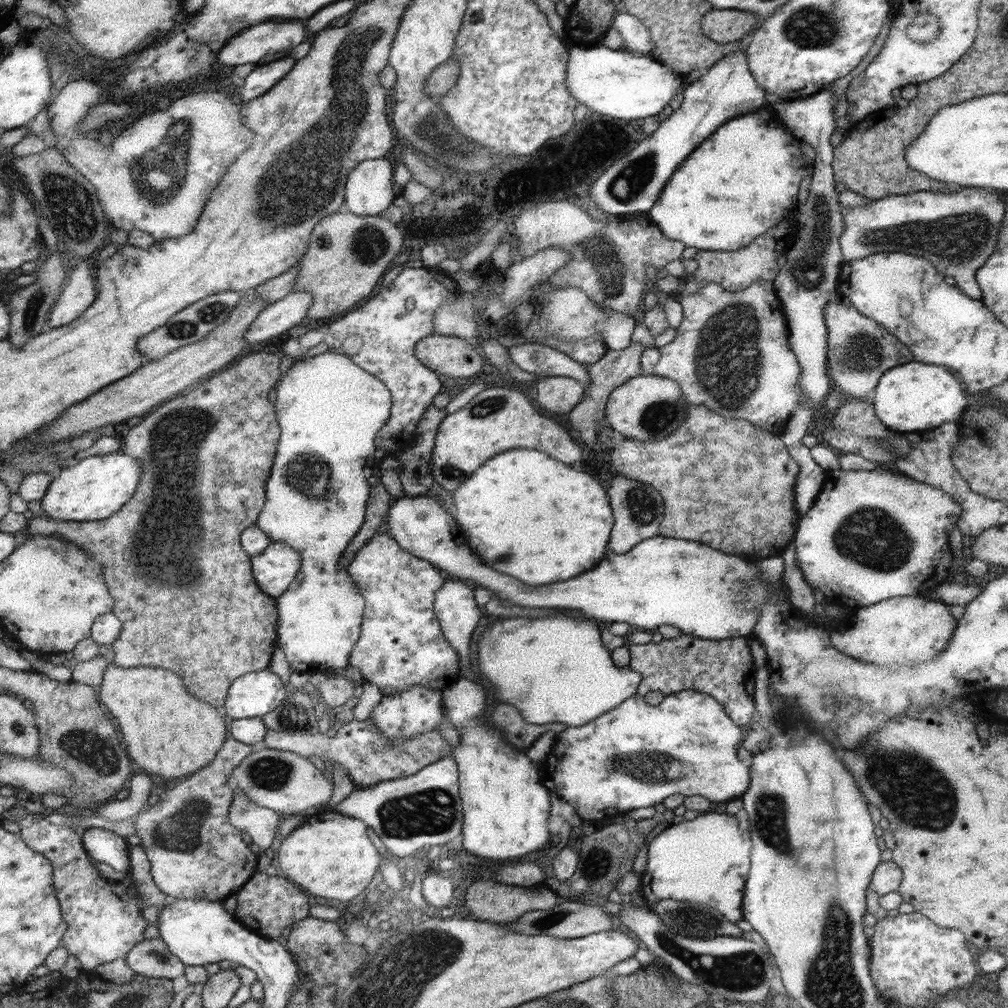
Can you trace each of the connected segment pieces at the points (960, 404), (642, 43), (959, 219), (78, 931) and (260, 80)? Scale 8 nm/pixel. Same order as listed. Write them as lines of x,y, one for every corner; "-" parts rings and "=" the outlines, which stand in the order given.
910,362
892,368
882,376
874,398
876,416
888,427
901,433
919,432
942,426
946,422
958,422
968,410
968,398
960,382
944,368
934,364
=
618,12
614,17
613,26
622,35
623,46
628,46
628,50
640,52
640,54
652,54
654,51
650,28
646,28
646,24
642,24
638,16
=
979,187
956,188
951,194
940,192
914,192
908,195
891,195
867,206
842,208
844,232
841,236
841,250
846,262
862,260
878,253
904,253
920,256
928,260
944,277
952,276
957,287
974,300
982,298
982,289
977,280
977,272
982,269
998,247
998,232
1006,217
1006,202
1001,193
=
43,816
34,820
30,827
22,828
21,835
30,848
37,849
52,860
55,868
55,884
58,899
69,928
63,939
63,945
70,950
84,967
83,970
94,971
102,964
128,959
138,943
144,942
144,930
149,922
140,918
142,910
150,904
162,908
170,903
156,886
150,870
150,861
146,851
140,845
132,850
132,873
134,890
112,879
103,877
98,868
92,864
92,856
87,851
84,834
58,824
52,824
=
289,56
273,63
256,66
245,78
241,96
243,102
252,101
266,94
273,86
276,86
292,68
296,61

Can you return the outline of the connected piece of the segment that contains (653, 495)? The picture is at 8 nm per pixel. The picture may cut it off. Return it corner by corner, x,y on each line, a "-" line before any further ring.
616,475
609,488
610,504
614,508
613,538
610,550
616,553
632,551
643,540
658,536
661,524
665,520
664,497
656,488
646,486
644,482
630,480
626,476

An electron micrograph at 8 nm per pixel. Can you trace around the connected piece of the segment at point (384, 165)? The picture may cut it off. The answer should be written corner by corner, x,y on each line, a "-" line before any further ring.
384,157
366,160
345,184
343,209
358,216
376,216
390,208
396,196
392,188
395,166

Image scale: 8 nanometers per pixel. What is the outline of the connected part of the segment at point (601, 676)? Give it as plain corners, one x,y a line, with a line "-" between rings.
587,618
499,620
479,639
478,666
494,684
494,696
504,705
518,708
528,724
562,722
568,727
584,726
636,695
643,680
637,670
614,664
600,636
597,622

